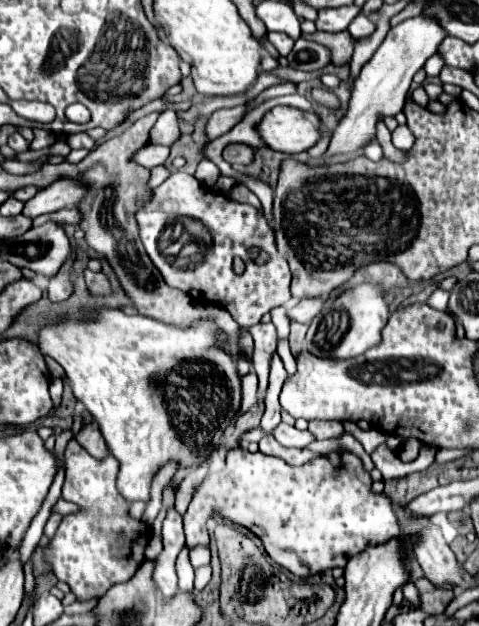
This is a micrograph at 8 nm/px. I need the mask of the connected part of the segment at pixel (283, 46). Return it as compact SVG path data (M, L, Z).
M268 33L268 39L270 39L270 43L276 47L276 51L278 51L282 57L286 57L286 55L290 53L292 45L294 45L294 39L288 37L286 33Z

